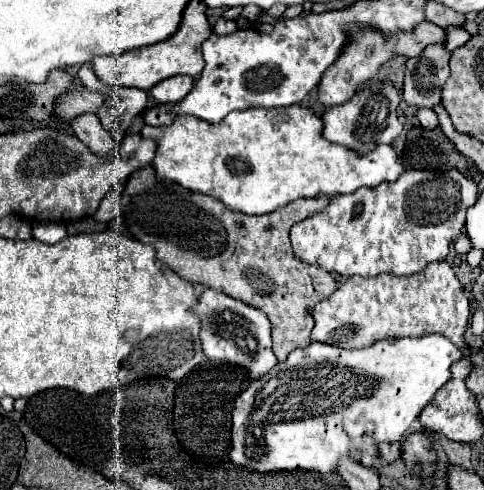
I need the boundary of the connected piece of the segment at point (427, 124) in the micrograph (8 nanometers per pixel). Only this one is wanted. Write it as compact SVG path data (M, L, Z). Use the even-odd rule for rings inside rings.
M418 108L418 112L416 112L416 118L420 120L420 124L424 126L424 128L436 128L438 126L438 118L436 118L436 112L430 108Z

